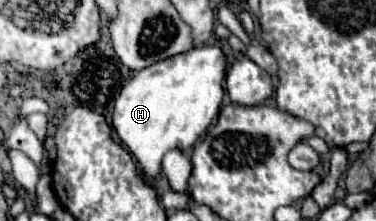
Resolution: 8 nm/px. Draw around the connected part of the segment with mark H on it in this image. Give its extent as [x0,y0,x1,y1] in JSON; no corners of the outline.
[112,45,226,179]

